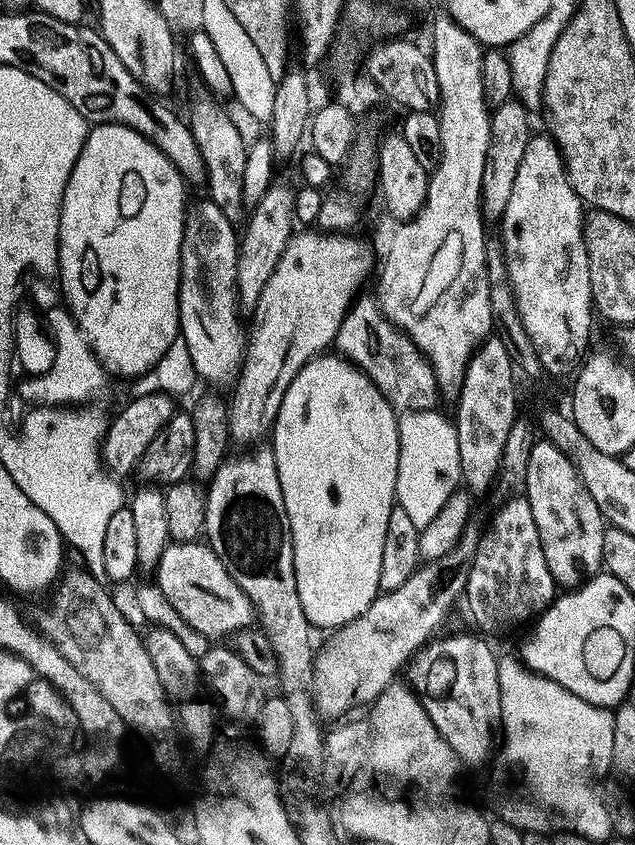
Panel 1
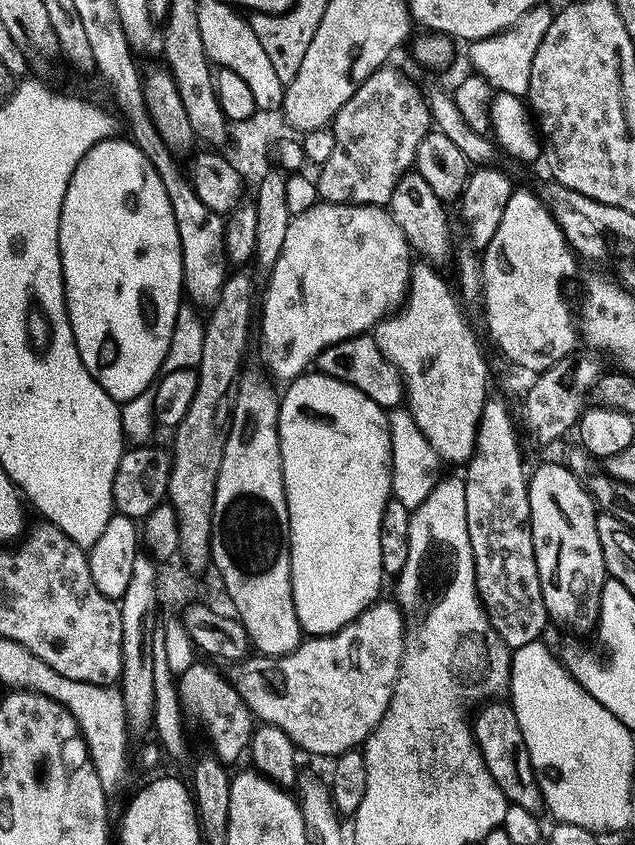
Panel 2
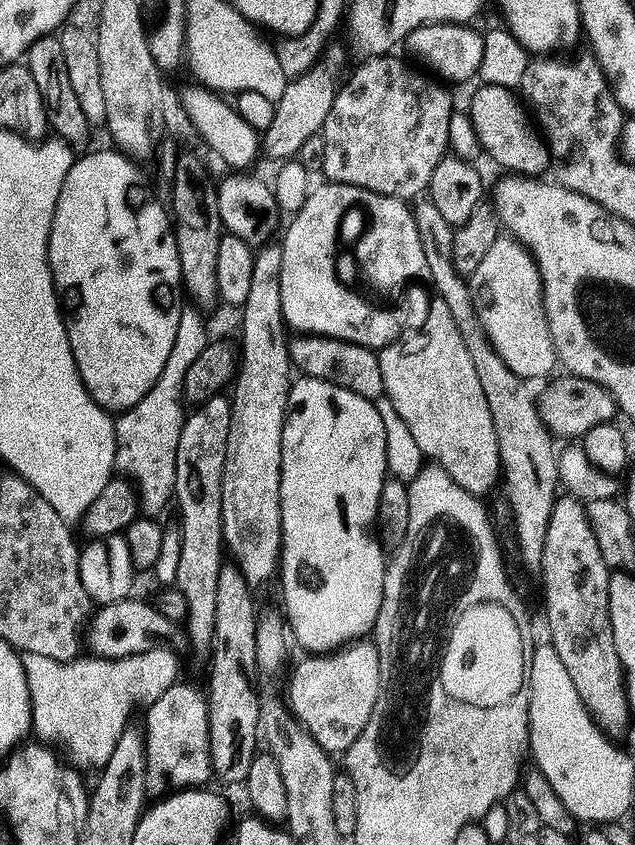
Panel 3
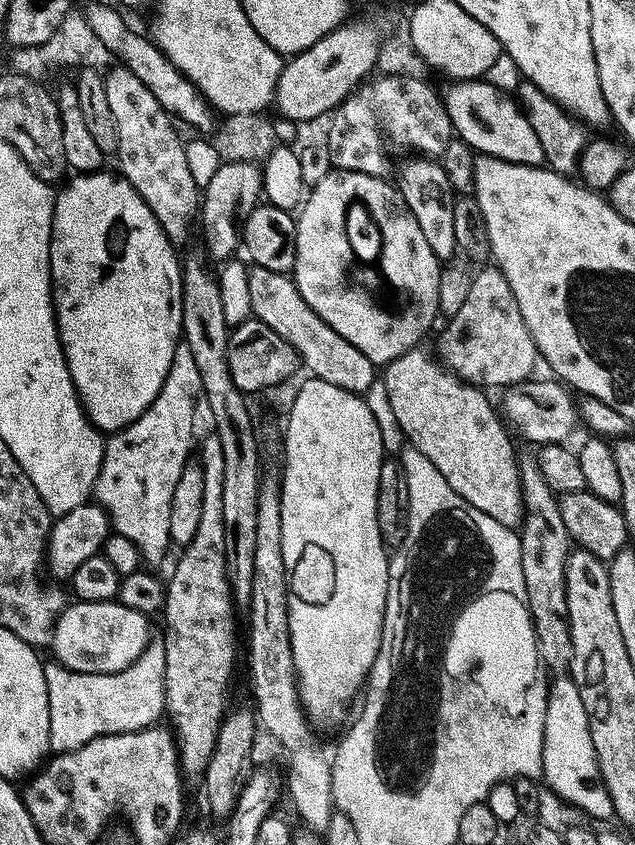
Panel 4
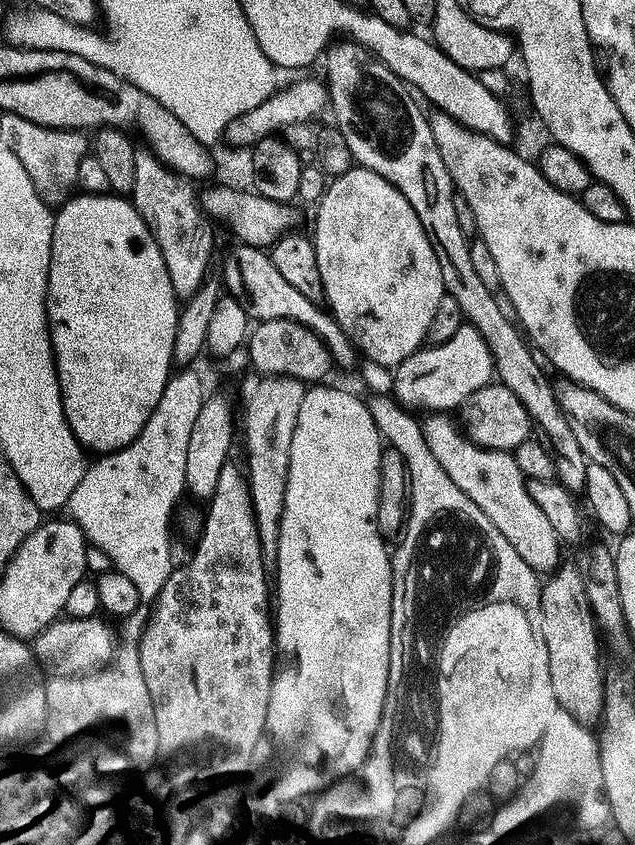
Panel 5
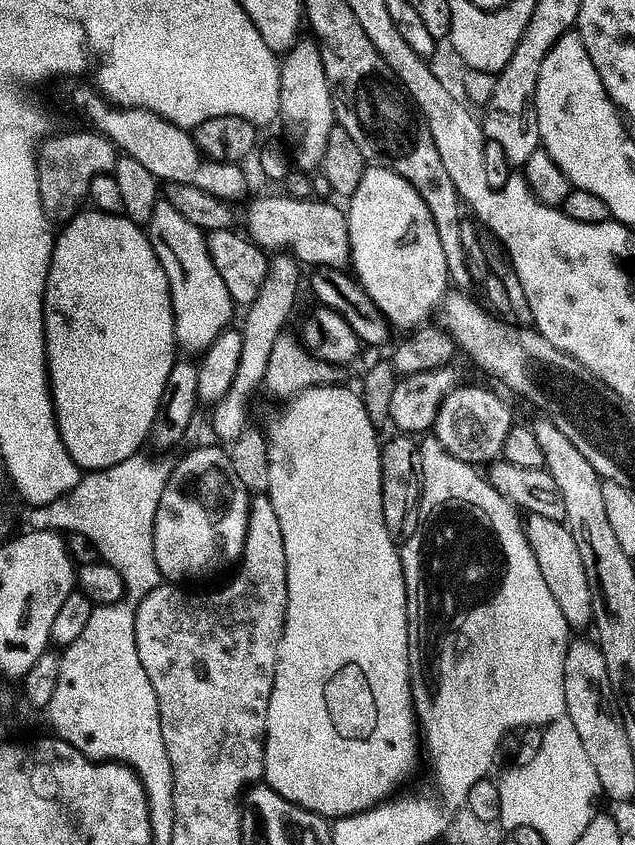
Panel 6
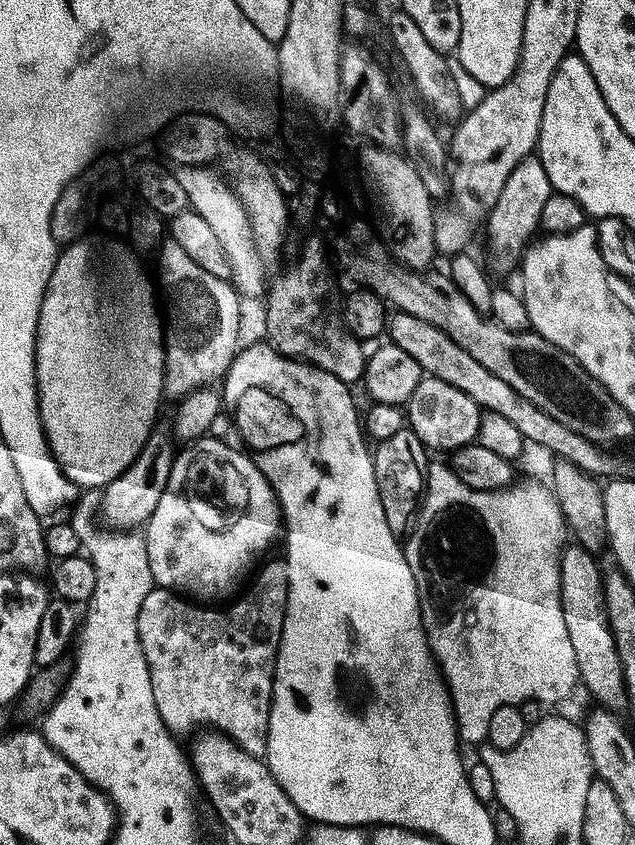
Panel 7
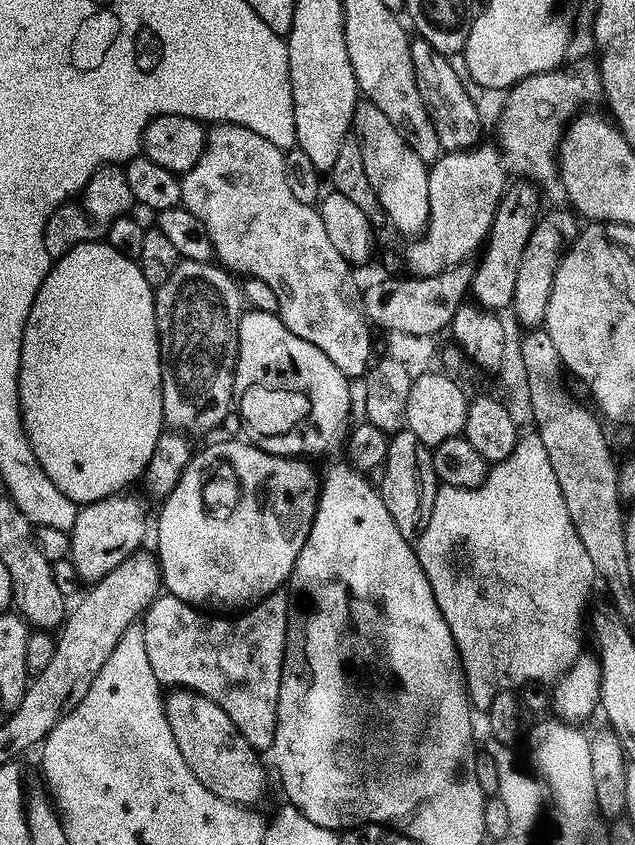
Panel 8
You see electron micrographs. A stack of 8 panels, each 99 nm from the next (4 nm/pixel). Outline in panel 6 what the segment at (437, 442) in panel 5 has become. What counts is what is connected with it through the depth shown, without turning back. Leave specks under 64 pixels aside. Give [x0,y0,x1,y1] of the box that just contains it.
[526,515,594,629]

